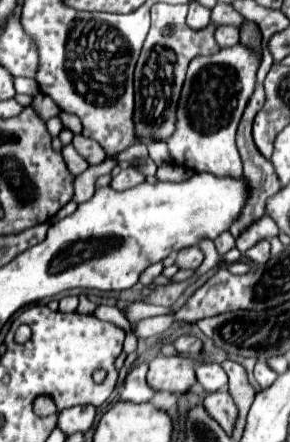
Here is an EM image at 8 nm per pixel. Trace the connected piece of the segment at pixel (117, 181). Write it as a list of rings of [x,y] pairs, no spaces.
[[[129,167],[129,169],[123,169],[123,171],[113,179],[111,187],[117,189],[117,191],[123,191],[123,189],[135,187],[135,185],[139,185],[139,183],[143,183],[143,181],[145,181],[145,175],[143,175],[141,171],[137,171],[135,167]]]

